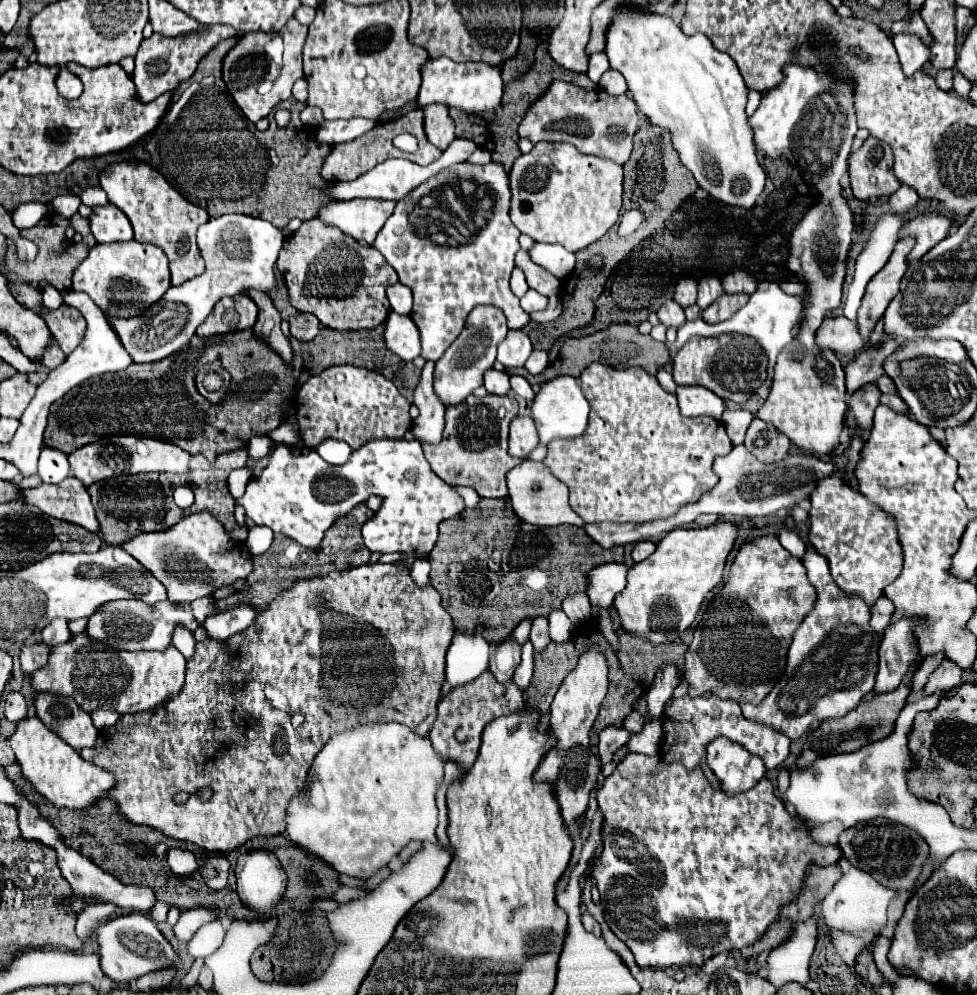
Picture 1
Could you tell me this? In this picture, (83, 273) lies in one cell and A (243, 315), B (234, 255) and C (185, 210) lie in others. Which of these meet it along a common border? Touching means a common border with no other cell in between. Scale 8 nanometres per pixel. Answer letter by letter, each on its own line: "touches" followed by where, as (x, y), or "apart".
A: apart
B: touches (140, 312)
C: touches (162, 251)

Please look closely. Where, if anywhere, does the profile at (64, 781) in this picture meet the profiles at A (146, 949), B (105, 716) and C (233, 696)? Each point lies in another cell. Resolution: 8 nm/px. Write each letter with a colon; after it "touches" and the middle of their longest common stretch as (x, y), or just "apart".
A: apart
B: apart
C: touches (101, 768)

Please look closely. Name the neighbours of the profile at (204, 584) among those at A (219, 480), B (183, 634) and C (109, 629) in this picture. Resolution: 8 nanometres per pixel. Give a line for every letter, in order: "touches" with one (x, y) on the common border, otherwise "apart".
A: touches (223, 525)
B: apart
C: touches (176, 604)

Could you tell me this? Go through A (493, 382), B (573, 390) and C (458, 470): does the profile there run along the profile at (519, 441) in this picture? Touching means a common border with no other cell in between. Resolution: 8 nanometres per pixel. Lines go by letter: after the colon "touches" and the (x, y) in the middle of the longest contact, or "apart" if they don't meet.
A: apart
B: touches (536, 428)
C: touches (508, 440)

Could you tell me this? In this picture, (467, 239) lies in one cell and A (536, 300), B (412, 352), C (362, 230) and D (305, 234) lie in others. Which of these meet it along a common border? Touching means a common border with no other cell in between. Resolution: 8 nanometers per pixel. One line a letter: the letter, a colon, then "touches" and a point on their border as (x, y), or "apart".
A: touches (522, 308)
B: touches (419, 332)
C: touches (384, 224)
D: touches (386, 262)

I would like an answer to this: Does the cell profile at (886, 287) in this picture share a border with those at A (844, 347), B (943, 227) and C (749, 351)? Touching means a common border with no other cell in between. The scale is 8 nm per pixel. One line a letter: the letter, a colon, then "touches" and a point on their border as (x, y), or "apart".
A: touches (859, 333)
B: touches (913, 245)
C: apart

